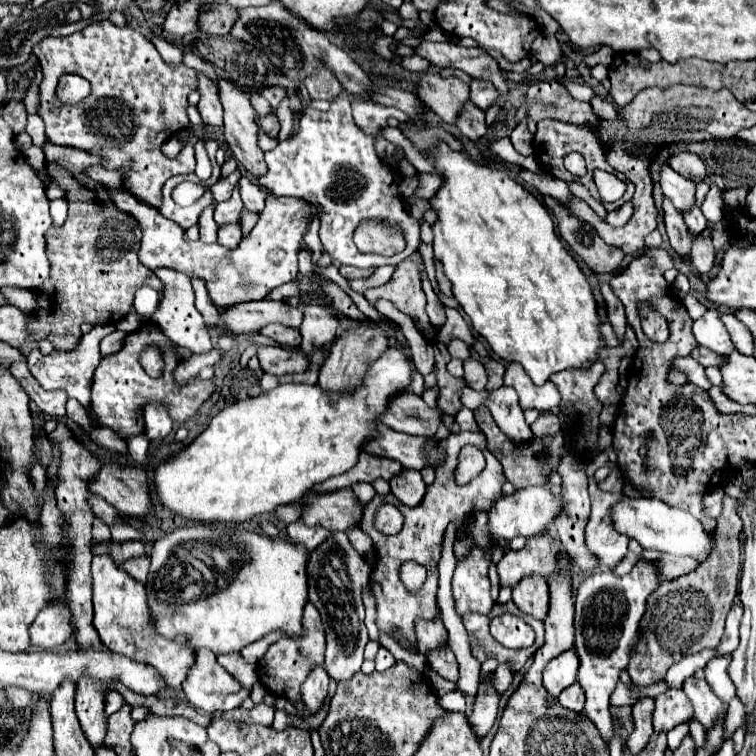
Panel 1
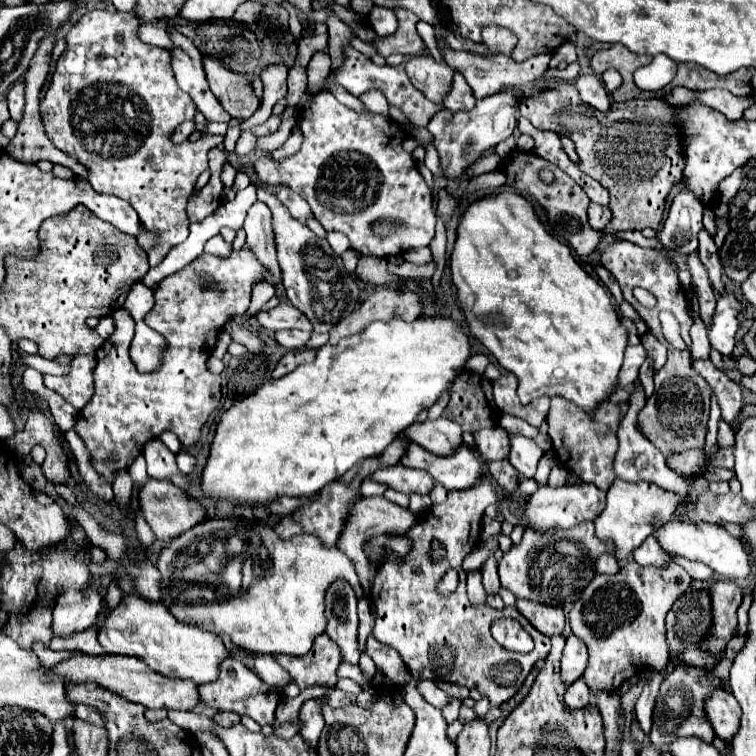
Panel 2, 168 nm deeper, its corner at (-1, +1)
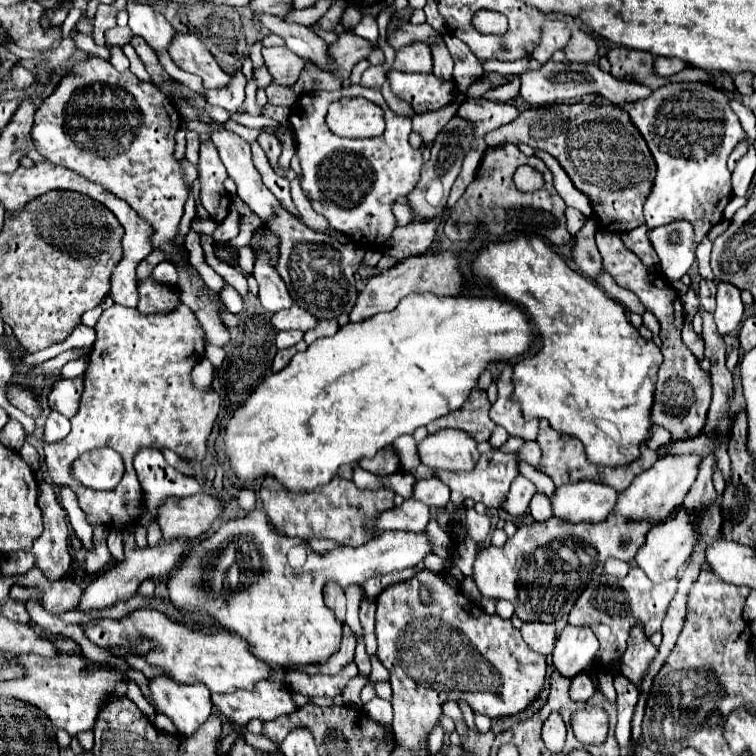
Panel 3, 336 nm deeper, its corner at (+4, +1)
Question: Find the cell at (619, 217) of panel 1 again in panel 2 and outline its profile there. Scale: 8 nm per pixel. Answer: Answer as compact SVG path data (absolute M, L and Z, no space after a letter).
M590 204L588 206L588 222L594 230L604 230L606 224L610 222L610 210L606 206Z

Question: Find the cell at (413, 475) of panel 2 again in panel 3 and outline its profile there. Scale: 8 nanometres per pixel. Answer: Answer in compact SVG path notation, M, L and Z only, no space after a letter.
M439 478L415 480L413 484L413 500L421 500L429 508L439 508L449 502L449 488Z

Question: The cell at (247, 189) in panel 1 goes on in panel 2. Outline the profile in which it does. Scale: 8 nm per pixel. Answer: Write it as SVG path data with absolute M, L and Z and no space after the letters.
M260 202L252 204L252 208L248 210L248 216L246 216L246 222L244 222L244 230L246 230L246 244L254 252L256 260L272 276L270 282L274 286L282 284L280 266L278 266L278 258L276 258L274 232L272 232L272 214L268 212L266 204L260 204Z

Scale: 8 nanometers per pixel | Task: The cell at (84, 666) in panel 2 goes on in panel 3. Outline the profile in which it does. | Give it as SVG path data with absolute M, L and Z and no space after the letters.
M155 676L149 690L155 710L169 716L183 736L191 736L211 714L211 692L205 684L179 684L167 676Z

